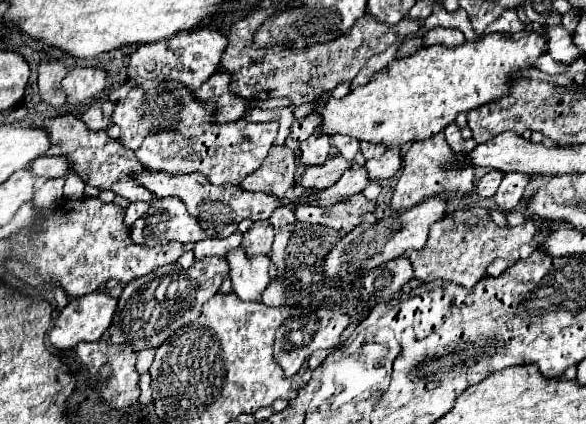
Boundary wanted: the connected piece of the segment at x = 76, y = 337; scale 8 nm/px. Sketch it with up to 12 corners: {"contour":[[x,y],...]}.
{"contour":[[99,291],[71,297],[49,331],[71,349],[99,341],[115,299]]}

